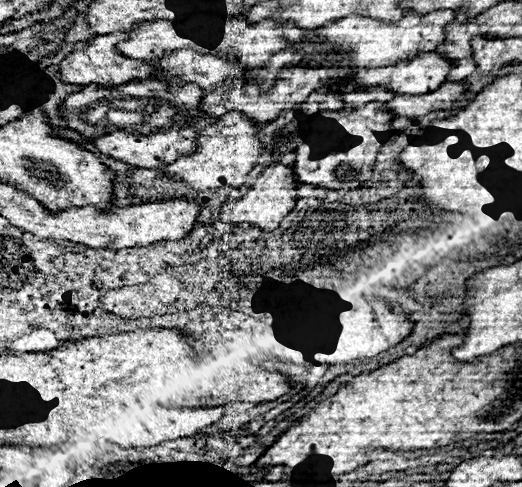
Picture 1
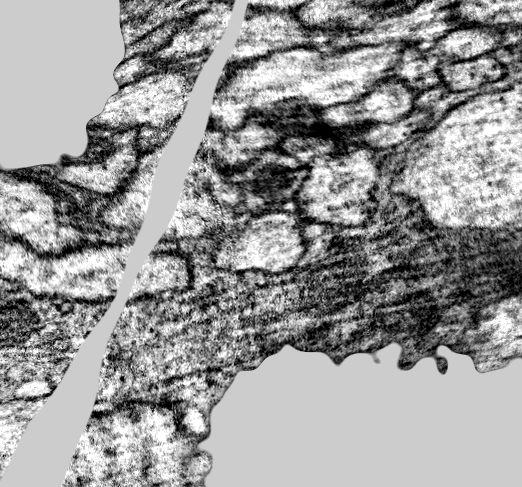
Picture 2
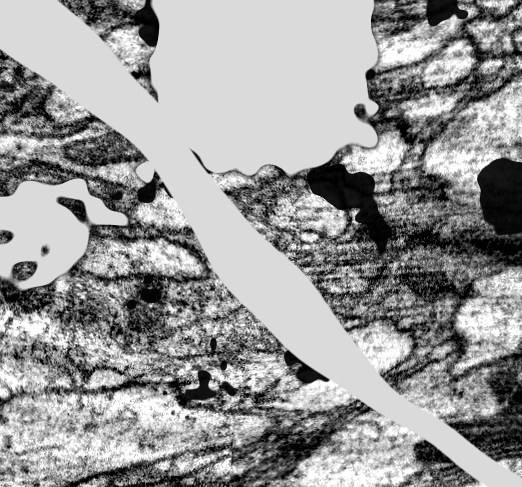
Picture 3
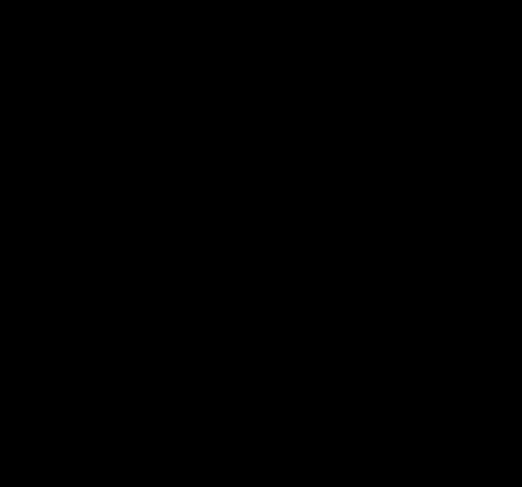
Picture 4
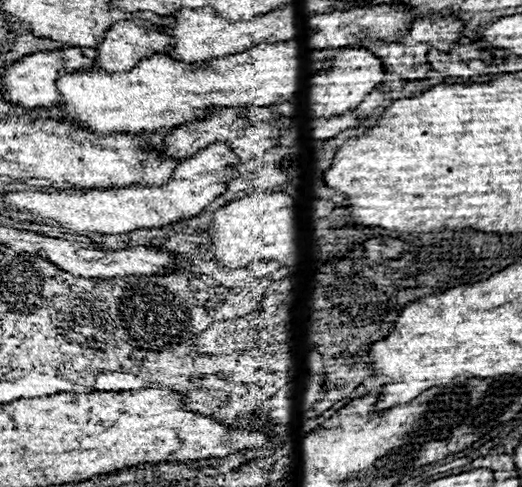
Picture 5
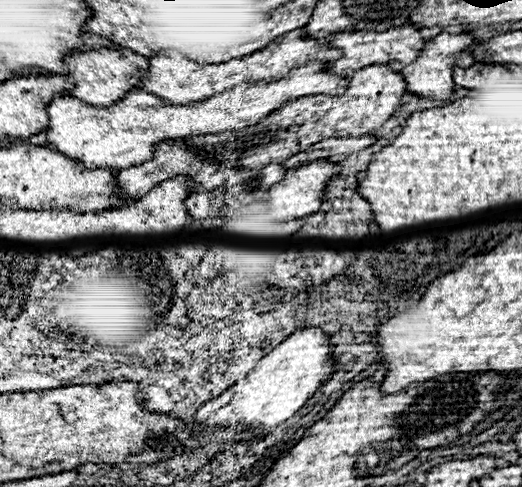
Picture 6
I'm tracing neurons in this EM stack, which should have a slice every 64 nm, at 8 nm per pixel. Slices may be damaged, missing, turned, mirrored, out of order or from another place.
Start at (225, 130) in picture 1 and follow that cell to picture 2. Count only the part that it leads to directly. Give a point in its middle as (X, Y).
(194, 197)

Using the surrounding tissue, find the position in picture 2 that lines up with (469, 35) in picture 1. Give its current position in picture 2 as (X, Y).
(435, 59)

